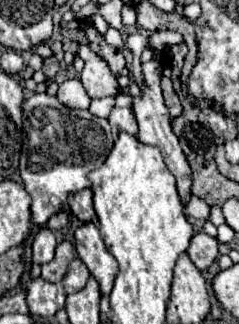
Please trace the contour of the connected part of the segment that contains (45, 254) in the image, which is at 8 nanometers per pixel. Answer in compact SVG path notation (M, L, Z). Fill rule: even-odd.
M40 230L32 242L32 262L34 264L46 264L54 258L56 238L52 230Z

